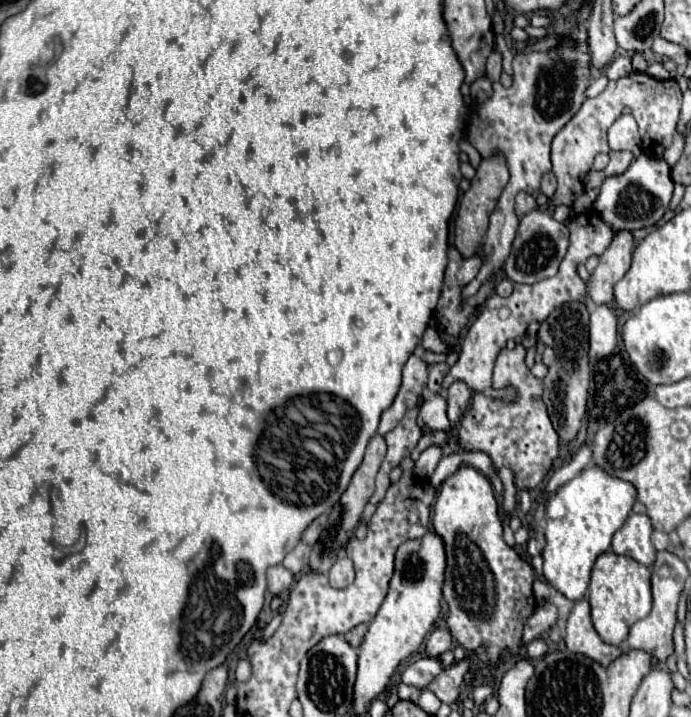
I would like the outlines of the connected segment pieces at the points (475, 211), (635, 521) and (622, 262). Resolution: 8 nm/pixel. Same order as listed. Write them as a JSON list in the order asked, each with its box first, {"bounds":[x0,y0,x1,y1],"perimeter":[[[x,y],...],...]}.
[{"bounds":[454,151,508,257],"perimeter":[[[498,151],[492,157],[482,157],[476,169],[476,175],[470,181],[470,189],[464,193],[458,207],[458,215],[454,219],[454,245],[464,257],[472,257],[482,247],[482,241],[488,229],[488,217],[494,211],[506,183],[508,183],[508,167],[506,167],[504,155]]]},{"bounds":[612,513,656,565],"perimeter":[[[630,513],[624,525],[612,537],[612,551],[616,555],[632,557],[642,565],[652,565],[656,559],[656,549],[652,545],[652,523],[648,515]]]},{"bounds":[588,231,634,305],"perimeter":[[[630,231],[614,235],[610,247],[600,257],[598,267],[588,279],[588,295],[596,305],[608,305],[614,299],[614,285],[626,275],[634,251],[634,239]]]}]

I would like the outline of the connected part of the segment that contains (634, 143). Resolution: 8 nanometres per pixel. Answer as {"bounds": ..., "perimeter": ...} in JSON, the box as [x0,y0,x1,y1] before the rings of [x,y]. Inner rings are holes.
{"bounds":[608,115,640,155],"perimeter":[[[622,115],[610,129],[608,129],[608,145],[612,151],[628,149],[634,155],[640,155],[640,133],[636,119],[632,115]]]}

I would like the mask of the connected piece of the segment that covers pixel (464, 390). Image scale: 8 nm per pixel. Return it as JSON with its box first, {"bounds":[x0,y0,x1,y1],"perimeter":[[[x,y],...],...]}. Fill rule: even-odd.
{"bounds":[448,381,472,427],"perimeter":[[[454,381],[448,387],[448,419],[456,427],[460,417],[464,415],[468,403],[472,399],[472,391],[464,381]]]}

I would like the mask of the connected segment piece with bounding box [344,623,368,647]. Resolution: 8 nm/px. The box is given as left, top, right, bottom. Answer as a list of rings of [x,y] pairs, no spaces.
[[[360,623],[360,625],[356,625],[354,629],[350,629],[344,637],[346,637],[346,641],[348,641],[352,647],[358,647],[358,645],[362,643],[364,635],[366,635],[366,629],[368,629],[368,625],[366,625],[366,623]]]

